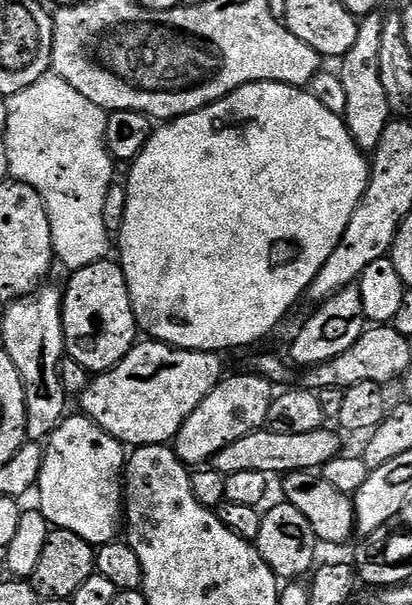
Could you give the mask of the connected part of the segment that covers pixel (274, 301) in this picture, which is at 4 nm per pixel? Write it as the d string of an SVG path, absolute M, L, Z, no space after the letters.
M251 83L234 89L209 107L157 126L146 149L142 149L140 156L132 160L130 170L132 172L126 178L126 221L122 221L118 236L118 262L130 289L130 301L139 330L143 334L145 331L148 334L145 336L155 342L180 347L183 351L225 353L266 338L283 321L284 314L300 298L305 298L308 286L314 277L318 277L338 241L342 241L342 233L346 233L346 225L350 225L350 217L354 217L354 209L358 209L358 201L362 201L366 193L370 163L365 152L350 137L343 118L330 113L325 105L315 99L311 90L285 83Z

